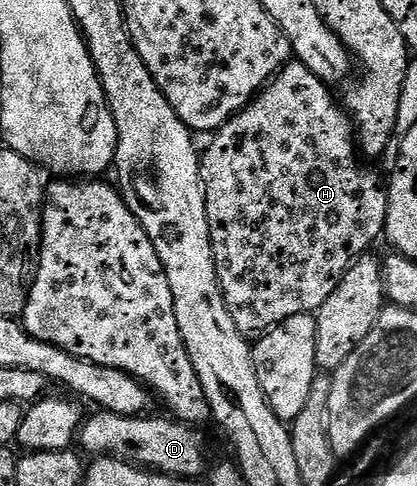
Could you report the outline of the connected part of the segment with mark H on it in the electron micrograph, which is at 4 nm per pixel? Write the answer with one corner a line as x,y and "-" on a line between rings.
291,60
267,83
264,90
249,103
245,109
221,129
212,135
213,143
204,147
200,155
201,160
201,185
205,188
205,207
207,208
207,224
211,236
213,259
217,269
217,279
223,292
223,300
227,304
227,312
231,312
231,320
235,320
235,328
246,336
260,336
273,326
279,325
283,320
300,314
313,314
320,310
327,296
335,292
341,283
341,278
346,270
370,249
369,246
385,232
385,221
389,211
389,192
386,183
359,157
359,147
355,141
353,119
348,110
332,94
330,87
322,82
311,68
302,62

